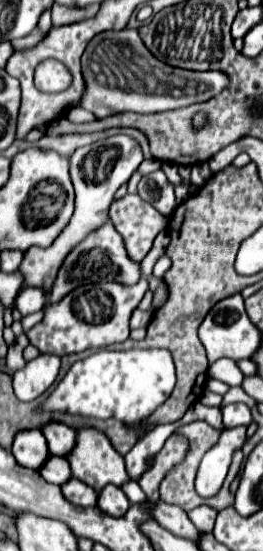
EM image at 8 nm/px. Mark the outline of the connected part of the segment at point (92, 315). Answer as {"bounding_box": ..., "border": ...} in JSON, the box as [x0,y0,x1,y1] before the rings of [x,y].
{"bounding_box":[29,228,170,357],"border":[[[167,228],[159,233],[159,237],[155,239],[151,251],[145,255],[143,259],[143,279],[133,285],[121,285],[121,283],[87,283],[81,285],[77,289],[73,289],[69,295],[65,295],[65,299],[61,299],[61,303],[45,303],[43,307],[43,321],[37,323],[29,333],[29,341],[31,345],[35,345],[41,353],[51,353],[57,357],[69,355],[69,353],[79,353],[85,349],[95,349],[95,347],[107,347],[113,343],[121,343],[129,337],[129,319],[131,313],[139,307],[145,291],[147,291],[147,275],[151,275],[153,265],[157,263],[159,257],[165,255],[167,247],[169,247],[170,238]]]}

